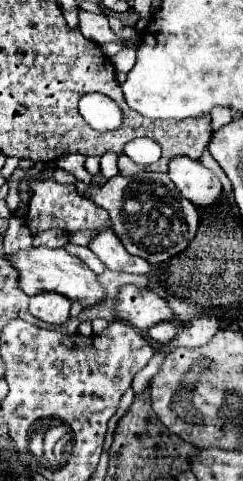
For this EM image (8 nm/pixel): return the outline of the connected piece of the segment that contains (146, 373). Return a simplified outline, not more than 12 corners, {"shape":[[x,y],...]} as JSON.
{"shape":[[162,354],[154,358],[134,376],[132,390],[136,396],[146,390],[150,378],[162,364]]}

